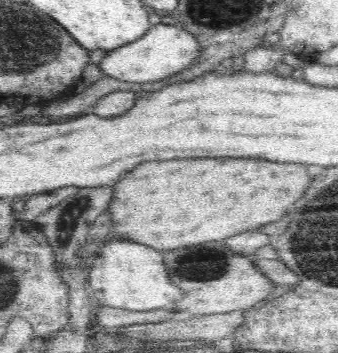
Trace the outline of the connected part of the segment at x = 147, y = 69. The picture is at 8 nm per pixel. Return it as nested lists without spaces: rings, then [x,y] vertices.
[[[163,23],[152,25],[143,38],[107,51],[98,67],[107,76],[125,82],[153,82],[191,68],[196,58],[202,54],[201,48],[193,35],[175,26]]]

